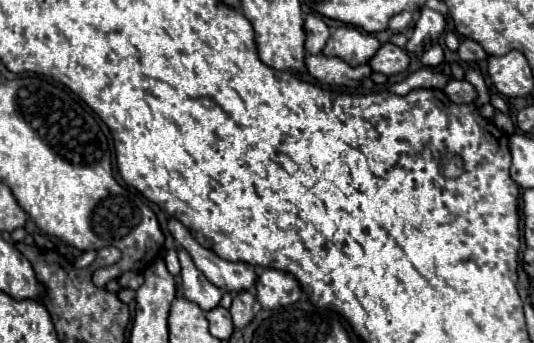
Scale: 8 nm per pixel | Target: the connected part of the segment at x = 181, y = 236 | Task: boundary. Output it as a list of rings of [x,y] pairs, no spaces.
[[[168,219],[168,231],[190,253],[194,265],[206,275],[206,279],[222,291],[244,291],[256,283],[256,271],[252,265],[240,261],[232,263],[218,257],[214,251],[202,247],[178,219]]]

